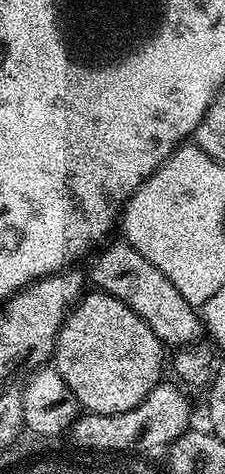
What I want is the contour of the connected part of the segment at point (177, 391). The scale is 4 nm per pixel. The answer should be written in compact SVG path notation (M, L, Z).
M171 384L155 385L150 391L150 395L146 395L146 399L142 399L142 403L138 403L138 407L130 407L130 411L122 411L114 415L85 412L77 417L70 430L72 441L76 444L73 446L84 451L95 451L97 454L124 455L129 451L142 451L138 449L161 448L160 450L163 450L171 445L183 433L188 432L190 428L188 420L192 417L192 405L188 402L187 395L184 394L187 392L179 384Z

